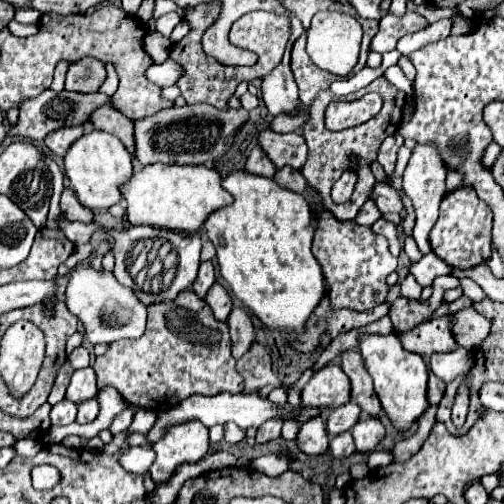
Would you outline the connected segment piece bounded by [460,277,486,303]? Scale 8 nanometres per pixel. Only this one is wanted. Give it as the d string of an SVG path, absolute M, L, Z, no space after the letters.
M462 277L462 279L460 279L460 287L464 289L464 295L470 297L474 303L486 299L486 293L484 293L484 291L480 289L480 285L474 283L470 277Z

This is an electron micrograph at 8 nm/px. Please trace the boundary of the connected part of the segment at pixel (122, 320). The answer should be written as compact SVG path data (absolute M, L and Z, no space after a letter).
M74 269L66 287L68 309L84 323L84 333L92 345L114 343L118 339L138 339L146 327L146 307L138 303L134 291L122 287L112 273L88 269Z

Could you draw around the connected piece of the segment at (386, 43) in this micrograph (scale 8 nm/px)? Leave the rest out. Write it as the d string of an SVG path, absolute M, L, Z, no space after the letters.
M386 13L382 19L380 19L380 31L376 33L376 37L372 39L370 43L370 49L376 51L376 53L386 53L386 51L392 51L398 43L398 39L402 35L406 35L408 29L402 27L402 19L396 17L396 15L390 15Z

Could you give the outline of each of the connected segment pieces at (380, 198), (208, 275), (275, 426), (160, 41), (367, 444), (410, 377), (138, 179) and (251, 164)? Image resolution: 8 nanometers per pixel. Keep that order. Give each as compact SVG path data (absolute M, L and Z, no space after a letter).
M376 183L370 197L378 203L378 209L382 213L402 213L404 211L402 195L394 187L390 187L390 185Z
M206 261L206 263L200 265L198 277L196 277L192 289L194 289L194 293L196 293L200 299L204 299L206 293L208 293L208 289L210 289L212 285L214 285L214 267L212 267L210 261Z
M277 418L268 419L260 429L257 429L256 443L263 444L268 439L276 439L280 436L283 421Z
M158 33L144 37L144 51L152 57L154 63L164 63L170 53L170 41Z
M362 415L352 429L352 435L358 453L372 453L378 447L378 443L384 439L384 425L378 419Z
M360 333L358 351L364 359L368 373L374 379L374 391L382 403L384 413L394 421L396 429L402 429L402 431L408 429L410 423L416 421L428 407L428 403L426 403L428 367L426 367L424 359L416 353L406 351L394 333L390 333L390 335Z
M162 163L146 165L144 169L136 171L130 183L126 183L120 191L128 203L126 219L130 221L130 225L152 225L158 229L170 229L178 233L198 233L210 213L232 203L232 197L222 187L220 173L206 165L162 165Z
M254 145L250 151L250 157L246 161L246 171L254 173L254 175L262 175L262 177L272 177L276 173L276 167L272 161L266 159L262 149L258 145Z

